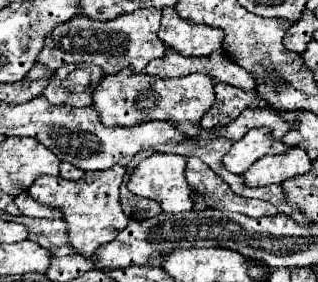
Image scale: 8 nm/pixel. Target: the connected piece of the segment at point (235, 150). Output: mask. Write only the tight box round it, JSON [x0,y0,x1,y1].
[224,129,290,175]

